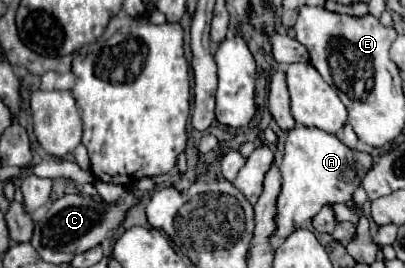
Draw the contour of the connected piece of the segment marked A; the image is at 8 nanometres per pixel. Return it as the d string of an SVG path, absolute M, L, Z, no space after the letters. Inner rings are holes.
M295 126L289 130L285 142L285 154L281 162L283 186L277 198L277 216L275 216L275 234L273 238L285 240L291 232L307 226L311 218L327 202L343 202L351 206L351 194L361 186L363 176L373 166L367 152L349 150L337 136L327 134L319 128Z

